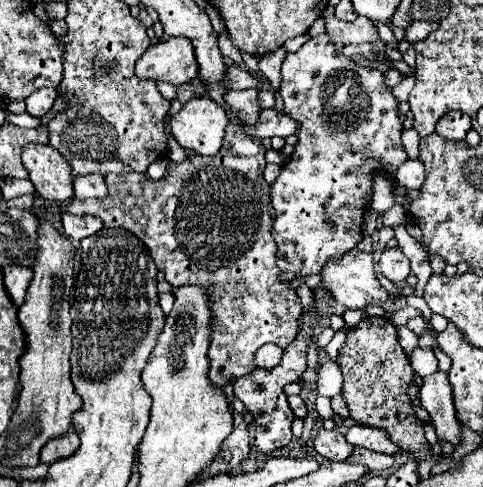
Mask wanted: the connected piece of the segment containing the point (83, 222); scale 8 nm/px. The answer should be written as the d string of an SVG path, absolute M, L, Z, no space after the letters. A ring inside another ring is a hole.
M62 214L62 224L64 224L64 234L72 240L82 240L86 236L92 236L102 228L102 220L94 216Z

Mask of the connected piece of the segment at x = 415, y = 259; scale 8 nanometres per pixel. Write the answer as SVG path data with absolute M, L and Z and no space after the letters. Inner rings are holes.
M400 224L394 226L394 238L398 240L398 248L410 260L412 272L418 276L418 284L416 284L416 292L414 294L416 296L422 296L424 284L426 284L426 280L432 274L432 268L430 268L430 262L428 262L428 254L424 252L424 248L414 238L410 238L410 234L406 232L406 228L400 226Z

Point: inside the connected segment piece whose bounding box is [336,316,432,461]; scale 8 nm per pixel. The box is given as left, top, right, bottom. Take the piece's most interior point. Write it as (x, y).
(377, 373)

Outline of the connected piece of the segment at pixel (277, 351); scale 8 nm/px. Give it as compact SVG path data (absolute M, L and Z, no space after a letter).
M266 344L266 346L258 348L258 352L254 356L254 366L270 370L276 364L280 364L280 358L282 358L282 348L278 348L276 344Z

